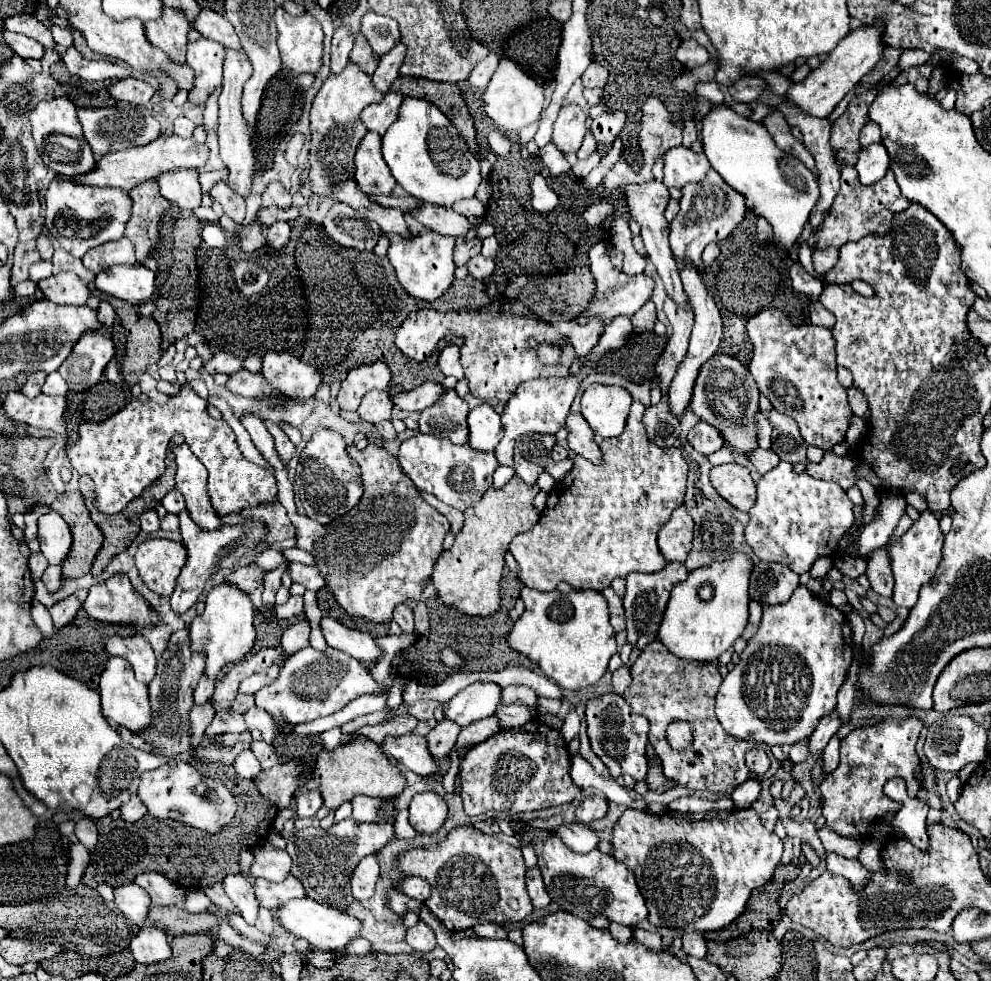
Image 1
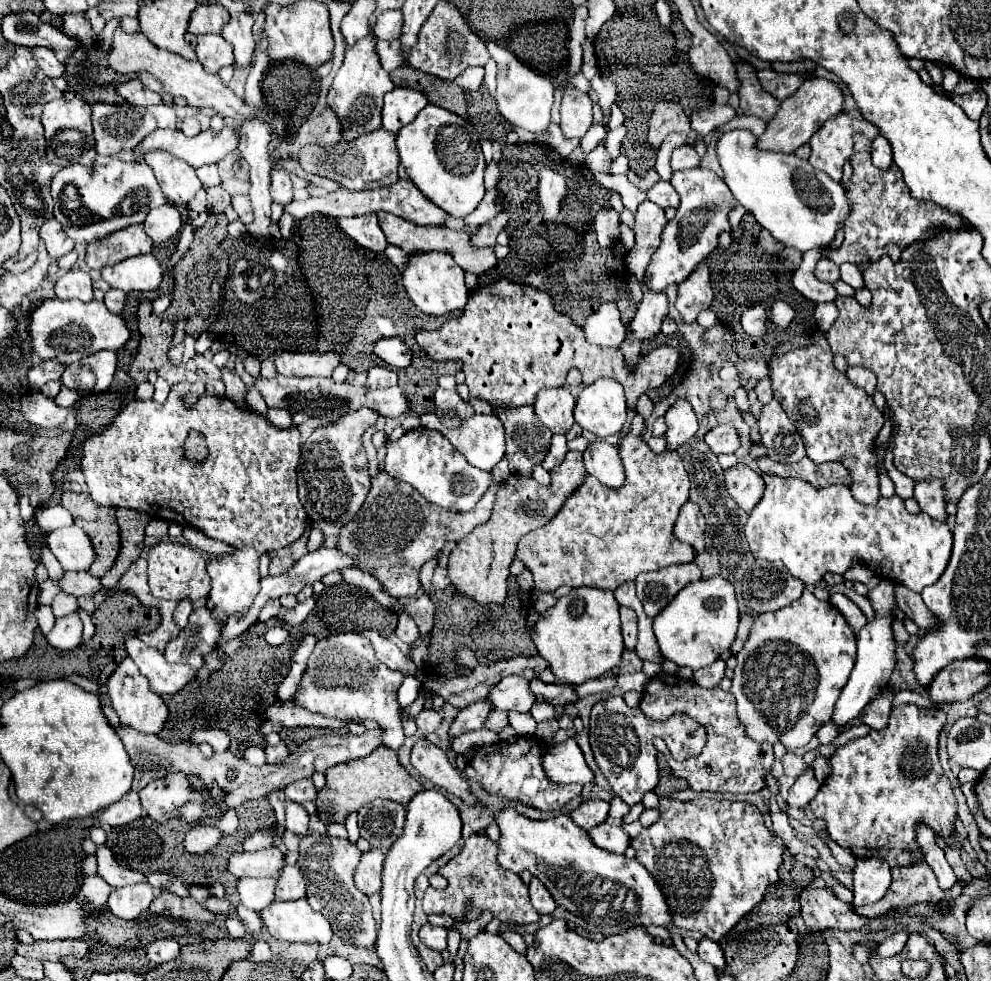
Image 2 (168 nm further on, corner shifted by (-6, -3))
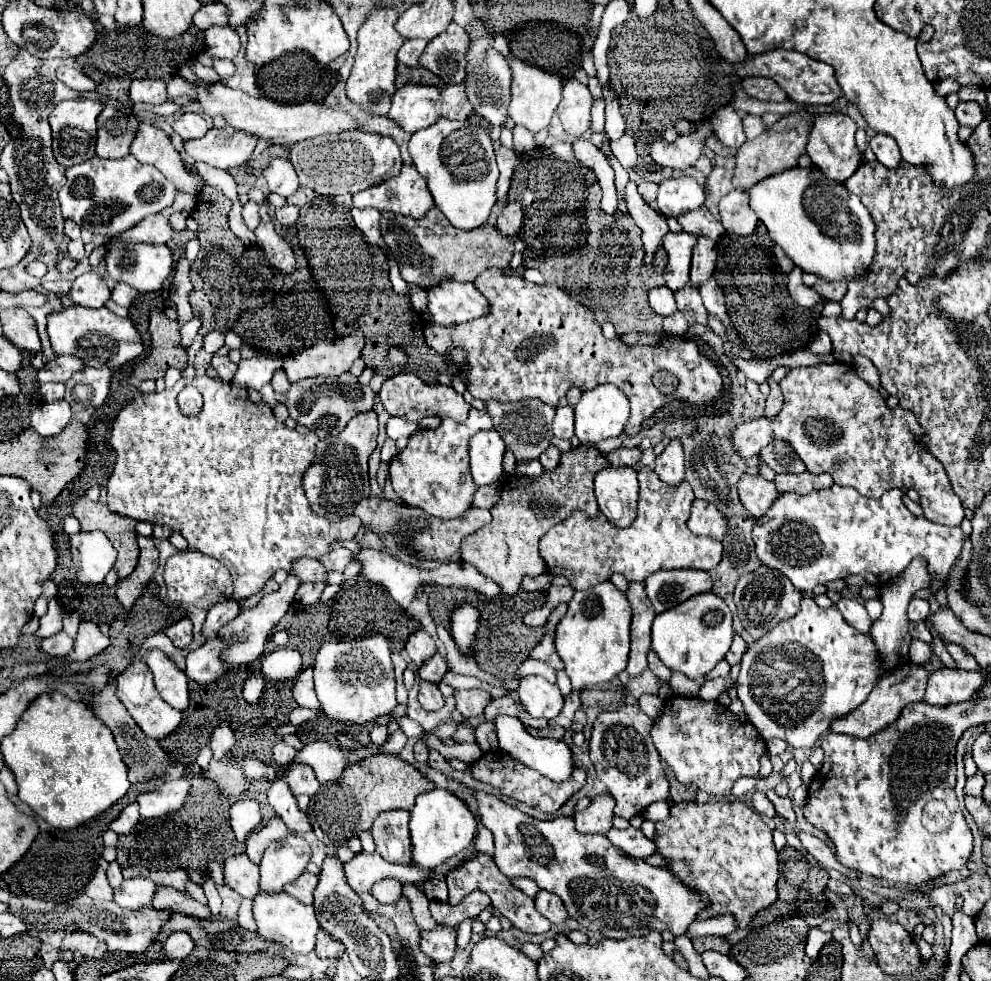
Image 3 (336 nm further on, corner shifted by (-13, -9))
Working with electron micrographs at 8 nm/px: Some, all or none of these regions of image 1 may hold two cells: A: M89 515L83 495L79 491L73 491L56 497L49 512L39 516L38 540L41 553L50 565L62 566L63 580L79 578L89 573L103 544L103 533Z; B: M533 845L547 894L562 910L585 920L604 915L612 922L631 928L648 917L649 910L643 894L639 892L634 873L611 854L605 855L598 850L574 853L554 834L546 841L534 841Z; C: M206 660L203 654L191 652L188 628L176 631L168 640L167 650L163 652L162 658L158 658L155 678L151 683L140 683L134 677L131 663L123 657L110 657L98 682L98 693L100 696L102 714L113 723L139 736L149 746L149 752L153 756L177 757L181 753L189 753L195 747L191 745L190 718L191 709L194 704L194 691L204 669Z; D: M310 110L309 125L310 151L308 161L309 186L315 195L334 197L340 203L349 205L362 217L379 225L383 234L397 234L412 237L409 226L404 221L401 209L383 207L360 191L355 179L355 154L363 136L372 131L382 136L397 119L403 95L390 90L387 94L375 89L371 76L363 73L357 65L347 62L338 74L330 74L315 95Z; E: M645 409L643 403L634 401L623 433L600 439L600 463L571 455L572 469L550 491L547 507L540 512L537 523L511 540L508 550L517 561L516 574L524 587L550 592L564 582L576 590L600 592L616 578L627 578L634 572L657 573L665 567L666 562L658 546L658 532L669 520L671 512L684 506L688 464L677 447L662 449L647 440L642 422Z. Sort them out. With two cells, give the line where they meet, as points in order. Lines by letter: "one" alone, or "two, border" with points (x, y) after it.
A: two, border (50, 510), (53, 509), (60, 515), (71, 534), (69, 550), (61, 562), (62, 565)
B: one
C: two, border (148, 684), (148, 703), (151, 709), (150, 723), (135, 732)
D: two, border (384, 94), (378, 102), (371, 103), (359, 114), (359, 119), (367, 131)
E: one

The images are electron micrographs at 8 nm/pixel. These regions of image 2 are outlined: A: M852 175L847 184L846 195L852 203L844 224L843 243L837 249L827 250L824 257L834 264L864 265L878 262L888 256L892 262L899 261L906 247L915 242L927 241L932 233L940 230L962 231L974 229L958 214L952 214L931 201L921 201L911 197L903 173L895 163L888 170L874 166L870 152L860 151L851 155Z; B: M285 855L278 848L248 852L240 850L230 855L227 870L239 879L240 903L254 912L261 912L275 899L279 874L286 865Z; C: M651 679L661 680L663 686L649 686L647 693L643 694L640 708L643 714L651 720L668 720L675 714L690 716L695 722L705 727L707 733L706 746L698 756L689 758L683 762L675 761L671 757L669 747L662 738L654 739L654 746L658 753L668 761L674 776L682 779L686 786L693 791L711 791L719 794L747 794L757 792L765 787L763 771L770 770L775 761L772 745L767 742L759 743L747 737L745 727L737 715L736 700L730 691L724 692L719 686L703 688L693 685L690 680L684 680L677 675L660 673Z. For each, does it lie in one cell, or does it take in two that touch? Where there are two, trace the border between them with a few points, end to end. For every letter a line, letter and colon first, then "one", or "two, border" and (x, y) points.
A: one
B: two, border (239, 879), (242, 877), (260, 876), (272, 876), (277, 879)
C: one

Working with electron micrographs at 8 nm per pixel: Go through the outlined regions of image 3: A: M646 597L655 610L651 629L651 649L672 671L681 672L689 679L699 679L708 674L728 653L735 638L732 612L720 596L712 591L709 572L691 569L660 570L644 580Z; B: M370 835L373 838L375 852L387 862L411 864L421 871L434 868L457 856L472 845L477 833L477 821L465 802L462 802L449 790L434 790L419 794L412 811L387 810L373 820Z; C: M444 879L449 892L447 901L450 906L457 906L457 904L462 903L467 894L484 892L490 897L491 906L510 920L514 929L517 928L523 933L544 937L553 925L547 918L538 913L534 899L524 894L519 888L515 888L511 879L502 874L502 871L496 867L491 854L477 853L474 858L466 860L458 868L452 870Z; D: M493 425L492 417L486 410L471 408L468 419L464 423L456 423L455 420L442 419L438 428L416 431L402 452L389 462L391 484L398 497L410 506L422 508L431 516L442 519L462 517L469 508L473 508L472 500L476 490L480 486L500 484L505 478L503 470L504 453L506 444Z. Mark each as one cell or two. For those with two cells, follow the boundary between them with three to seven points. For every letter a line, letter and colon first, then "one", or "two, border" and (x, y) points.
A: two, border (710, 591), (696, 593), (666, 611), (655, 615)
B: two, border (410, 811), (408, 821), (408, 838), (411, 844), (410, 863)
C: one
D: two, border (491, 427), (476, 431), (466, 444), (469, 471), (474, 482), (479, 486)

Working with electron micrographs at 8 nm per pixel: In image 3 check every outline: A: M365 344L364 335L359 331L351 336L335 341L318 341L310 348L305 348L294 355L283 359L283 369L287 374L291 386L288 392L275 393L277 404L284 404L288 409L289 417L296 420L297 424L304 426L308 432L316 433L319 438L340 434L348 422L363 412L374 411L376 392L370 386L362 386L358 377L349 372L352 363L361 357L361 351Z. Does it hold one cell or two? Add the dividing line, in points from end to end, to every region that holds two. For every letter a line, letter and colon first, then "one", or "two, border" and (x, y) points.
A: two, border (348, 371), (332, 376), (301, 378), (291, 383)

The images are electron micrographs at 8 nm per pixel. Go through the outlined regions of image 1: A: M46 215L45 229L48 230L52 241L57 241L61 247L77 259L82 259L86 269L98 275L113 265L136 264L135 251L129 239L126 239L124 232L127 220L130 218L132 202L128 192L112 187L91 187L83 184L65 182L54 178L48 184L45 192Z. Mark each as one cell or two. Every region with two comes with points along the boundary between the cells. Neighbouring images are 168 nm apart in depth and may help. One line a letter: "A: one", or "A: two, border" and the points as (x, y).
A: two, border (123, 236), (94, 246), (82, 258)

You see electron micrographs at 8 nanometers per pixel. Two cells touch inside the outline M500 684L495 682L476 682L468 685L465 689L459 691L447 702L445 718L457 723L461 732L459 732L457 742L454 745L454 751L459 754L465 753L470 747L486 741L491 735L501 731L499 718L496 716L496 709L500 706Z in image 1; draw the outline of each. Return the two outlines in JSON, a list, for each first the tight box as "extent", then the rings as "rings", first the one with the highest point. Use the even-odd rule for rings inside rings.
[{"extent":[445,682,500,728],"rings":[[[476,682],[468,685],[447,702],[445,718],[462,728],[496,714],[496,709],[500,706],[500,686],[495,682]]]},{"extent":[454,714,501,754],"rings":[[[496,714],[479,719],[467,725],[467,727],[462,727],[457,742],[455,742],[454,751],[463,754],[470,747],[486,741],[488,737],[501,731],[501,728],[499,718],[497,718]]]}]

